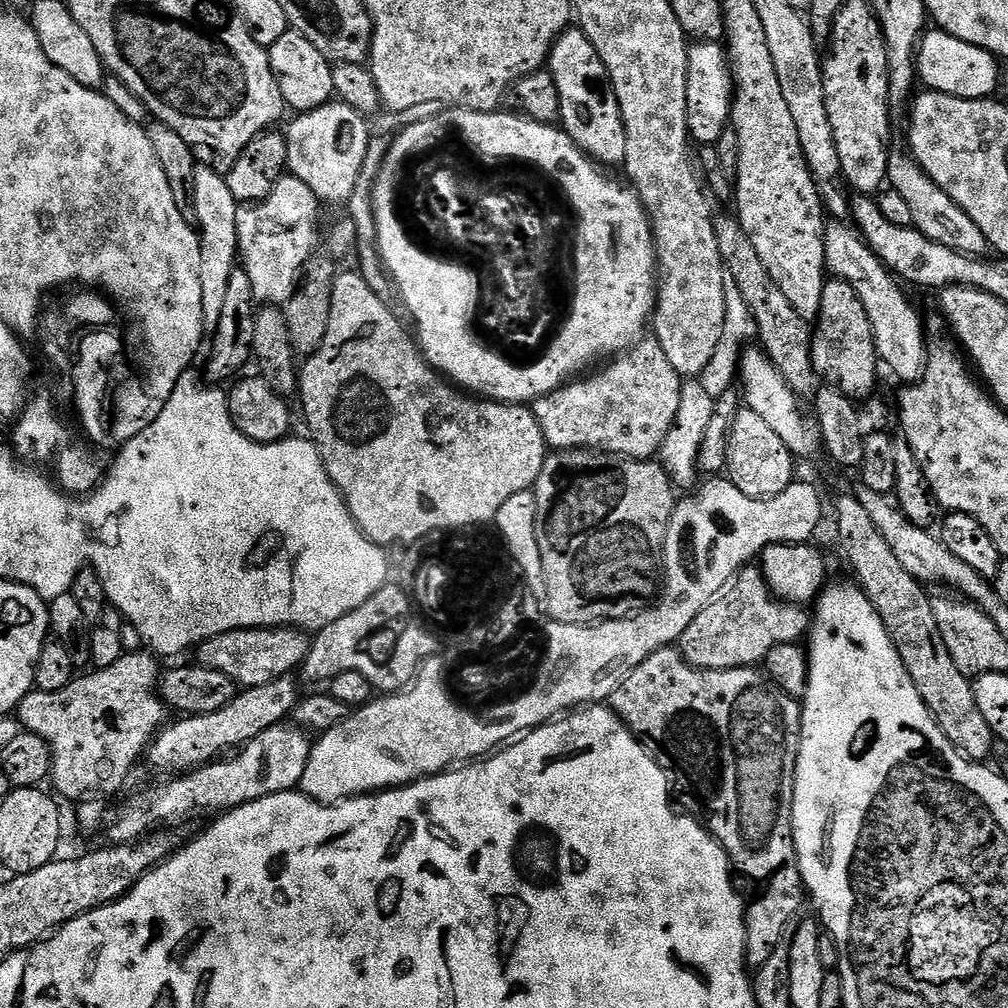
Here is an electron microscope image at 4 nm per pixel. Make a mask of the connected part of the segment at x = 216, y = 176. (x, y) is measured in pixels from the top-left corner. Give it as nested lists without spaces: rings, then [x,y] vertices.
[[[204,170],[194,178],[194,206],[196,207],[195,227],[200,234],[202,246],[202,312],[204,323],[209,329],[214,330],[218,326],[218,318],[222,318],[222,306],[226,303],[226,294],[230,290],[230,278],[232,272],[238,267],[238,202],[234,194],[230,194],[228,180],[215,170]]]

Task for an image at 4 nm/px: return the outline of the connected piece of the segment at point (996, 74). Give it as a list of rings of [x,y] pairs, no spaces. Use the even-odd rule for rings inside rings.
[[[934,28],[921,37],[917,48],[917,77],[929,91],[950,94],[958,98],[986,100],[993,95],[996,87],[1001,87],[1001,61],[991,52],[982,50],[970,42],[962,42],[962,38],[954,38],[950,33]]]

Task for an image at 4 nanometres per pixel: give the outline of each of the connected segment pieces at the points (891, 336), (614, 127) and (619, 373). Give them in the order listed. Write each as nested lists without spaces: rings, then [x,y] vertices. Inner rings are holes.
[[[844,222],[829,223],[824,229],[824,263],[835,279],[850,282],[850,286],[858,290],[858,298],[862,298],[862,306],[866,306],[866,318],[870,318],[876,355],[883,367],[885,364],[903,382],[919,380],[928,364],[924,324],[892,272],[871,251],[860,234],[853,227],[847,228]]]
[[[569,27],[554,42],[546,68],[558,86],[559,127],[597,165],[623,165],[626,158],[626,126],[622,122],[622,110],[618,106],[606,62],[598,58],[598,50],[594,50],[590,38],[586,38],[579,27]]]
[[[655,338],[641,340],[604,367],[593,371],[587,378],[577,378],[563,384],[558,390],[534,401],[531,410],[542,430],[545,445],[552,450],[587,448],[613,456],[626,456],[630,460],[655,457],[678,418],[679,403],[682,400],[682,377],[676,373],[674,366],[670,366],[666,350],[662,350]]]

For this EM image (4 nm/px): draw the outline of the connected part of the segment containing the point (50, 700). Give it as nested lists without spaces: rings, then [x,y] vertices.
[[[141,650],[139,652],[130,652],[122,658],[118,658],[118,662],[114,662],[114,666],[106,666],[89,671],[87,674],[77,675],[68,683],[62,690],[54,690],[53,692],[41,692],[33,690],[25,696],[18,709],[18,717],[20,716],[20,728],[26,732],[33,732],[38,738],[42,738],[48,743],[48,748],[52,751],[52,774],[50,784],[57,788],[55,791],[61,797],[65,796],[68,800],[76,800],[75,802],[84,802],[89,798],[100,798],[96,796],[112,796],[124,783],[128,780],[128,775],[132,772],[132,767],[136,764],[136,759],[141,759],[142,754],[147,753],[148,745],[156,739],[157,732],[165,727],[166,721],[170,716],[169,709],[166,707],[163,700],[160,698],[158,691],[158,681],[162,675],[162,668],[159,668],[157,657],[151,651]]]

